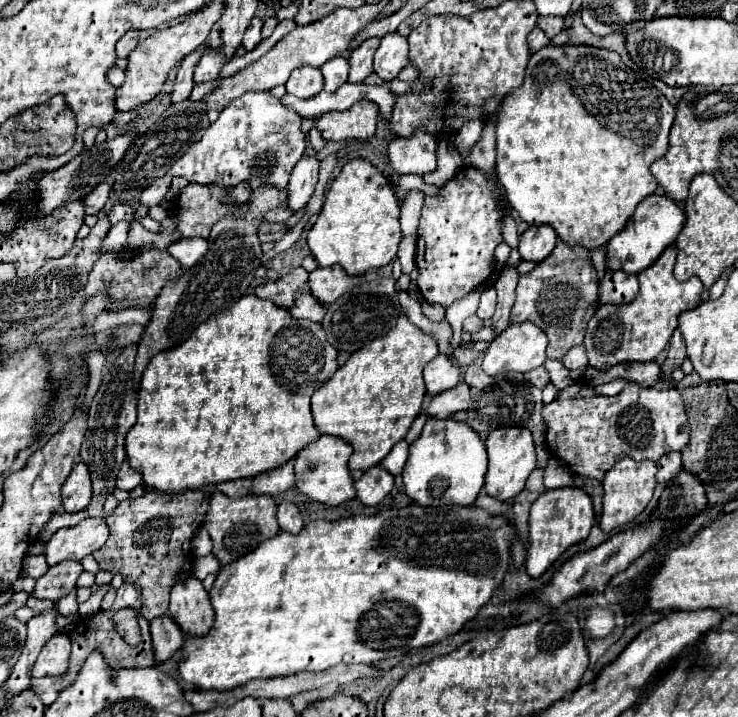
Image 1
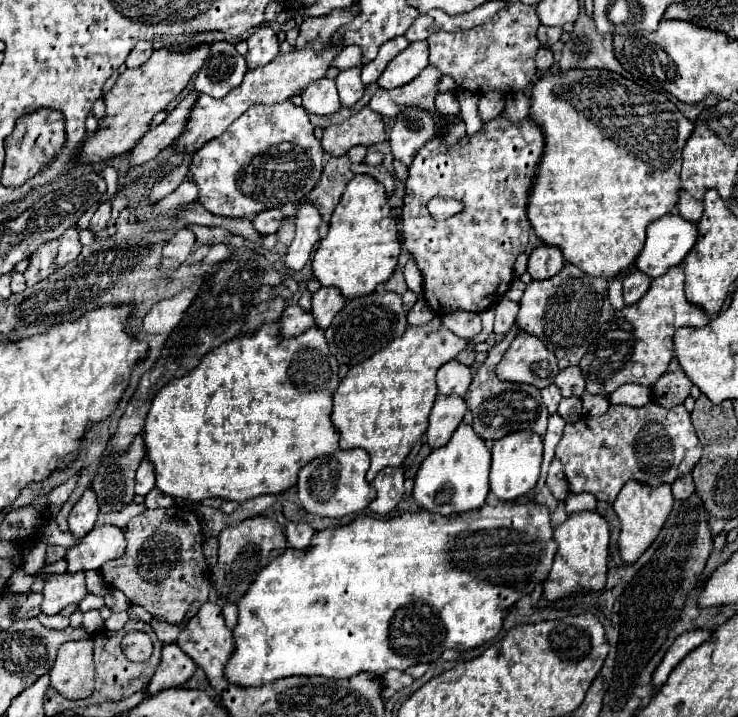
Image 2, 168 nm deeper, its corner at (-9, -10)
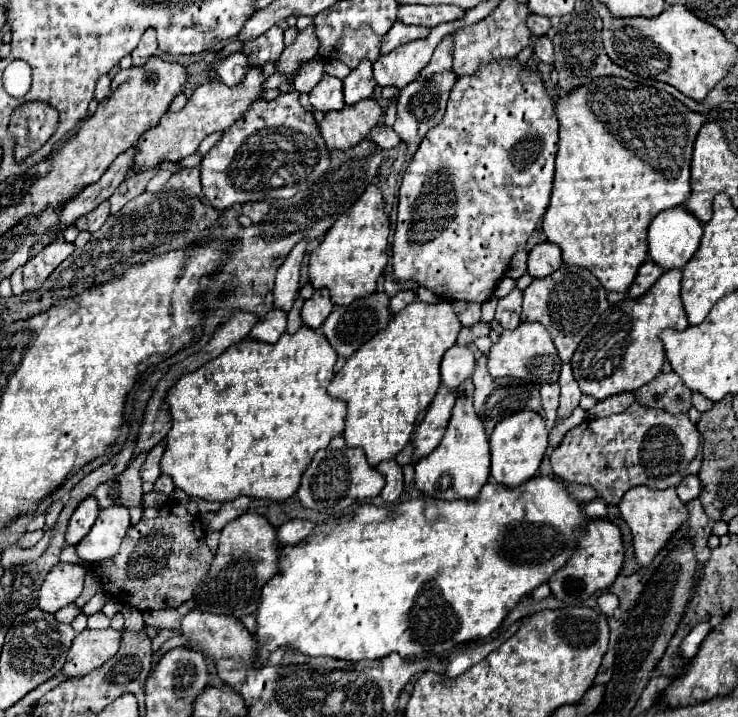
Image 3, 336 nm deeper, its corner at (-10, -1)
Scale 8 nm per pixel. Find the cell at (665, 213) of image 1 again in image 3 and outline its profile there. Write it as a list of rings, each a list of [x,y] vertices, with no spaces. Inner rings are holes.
[[[683,206],[665,210],[649,226],[649,256],[663,270],[683,268],[701,242],[703,224]]]

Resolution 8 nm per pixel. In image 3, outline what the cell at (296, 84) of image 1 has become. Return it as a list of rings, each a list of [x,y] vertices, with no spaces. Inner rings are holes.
[[[325,74],[321,78],[321,82],[309,92],[309,102],[313,104],[315,110],[323,110],[323,112],[341,110],[345,106],[345,102],[343,102],[343,82],[339,78]]]

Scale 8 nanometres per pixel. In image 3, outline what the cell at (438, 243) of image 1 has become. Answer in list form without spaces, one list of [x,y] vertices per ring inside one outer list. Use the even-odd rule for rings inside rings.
[[[495,60],[491,64],[481,66],[471,76],[461,76],[449,96],[447,112],[439,126],[431,128],[427,132],[427,138],[419,144],[419,150],[415,152],[413,160],[409,162],[401,190],[399,190],[399,206],[397,206],[397,228],[393,234],[393,276],[397,282],[419,282],[421,286],[435,292],[439,298],[449,300],[465,300],[465,302],[485,302],[493,296],[493,290],[497,282],[505,276],[511,256],[517,250],[523,250],[527,244],[527,238],[533,234],[537,222],[543,218],[547,210],[547,202],[551,198],[551,186],[553,186],[553,172],[555,172],[555,150],[559,140],[559,122],[555,118],[555,106],[551,96],[547,94],[543,86],[543,78],[535,66],[519,64],[513,60]]]

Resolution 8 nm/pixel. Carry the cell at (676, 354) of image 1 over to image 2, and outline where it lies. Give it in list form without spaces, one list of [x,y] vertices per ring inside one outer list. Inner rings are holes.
[[[678,367],[674,373],[664,373],[652,387],[652,397],[662,407],[674,407],[684,403],[684,399],[690,395],[690,379],[686,373]]]

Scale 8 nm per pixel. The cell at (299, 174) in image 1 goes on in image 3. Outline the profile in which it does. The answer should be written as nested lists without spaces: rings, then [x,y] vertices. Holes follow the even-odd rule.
[[[301,240],[291,250],[285,264],[279,268],[275,288],[273,288],[273,308],[285,310],[285,312],[293,308],[293,302],[299,296],[299,268],[301,268],[305,248],[307,248],[307,242]]]

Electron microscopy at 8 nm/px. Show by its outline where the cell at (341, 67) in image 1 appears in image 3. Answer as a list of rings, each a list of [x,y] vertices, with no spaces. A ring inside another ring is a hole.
[[[363,60],[345,80],[345,104],[351,106],[363,98],[369,98],[377,86],[377,82],[373,80],[373,66],[369,60]]]

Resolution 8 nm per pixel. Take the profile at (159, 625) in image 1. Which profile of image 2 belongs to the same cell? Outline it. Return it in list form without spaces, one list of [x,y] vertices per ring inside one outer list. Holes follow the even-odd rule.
[[[166,643],[162,645],[162,661],[148,685],[148,693],[180,687],[192,677],[194,671],[196,663],[176,643]]]

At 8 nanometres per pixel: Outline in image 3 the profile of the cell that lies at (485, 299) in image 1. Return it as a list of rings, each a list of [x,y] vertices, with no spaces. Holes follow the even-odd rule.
[[[517,288],[499,300],[495,318],[507,330],[513,330],[521,324],[521,292]]]

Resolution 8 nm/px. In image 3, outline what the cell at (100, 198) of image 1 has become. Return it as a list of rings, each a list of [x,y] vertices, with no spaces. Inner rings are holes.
[[[101,202],[91,214],[85,214],[83,218],[75,220],[75,228],[77,230],[87,230],[87,232],[95,232],[103,226],[103,222],[109,216],[109,202]]]

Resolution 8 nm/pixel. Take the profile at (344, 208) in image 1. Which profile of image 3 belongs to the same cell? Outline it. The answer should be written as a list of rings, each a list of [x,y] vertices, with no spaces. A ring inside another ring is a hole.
[[[369,186],[365,194],[339,218],[325,234],[323,242],[309,256],[309,282],[317,288],[327,288],[331,302],[347,306],[357,298],[375,292],[377,280],[389,260],[389,218],[383,212],[385,202],[377,186]]]

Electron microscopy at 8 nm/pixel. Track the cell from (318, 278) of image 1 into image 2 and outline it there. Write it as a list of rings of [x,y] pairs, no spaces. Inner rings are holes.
[[[320,287],[312,295],[312,315],[318,327],[328,327],[334,315],[346,305],[346,297],[336,287]]]

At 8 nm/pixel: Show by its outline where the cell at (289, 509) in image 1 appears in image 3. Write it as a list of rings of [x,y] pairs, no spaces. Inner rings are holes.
[[[289,520],[277,530],[279,546],[295,546],[303,542],[313,530],[313,524],[307,520]]]

